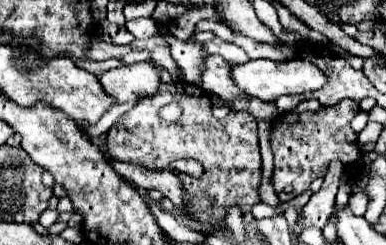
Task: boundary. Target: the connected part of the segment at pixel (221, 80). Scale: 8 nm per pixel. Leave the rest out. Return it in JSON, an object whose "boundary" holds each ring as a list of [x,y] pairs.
{"boundary":[[[221,55],[207,57],[207,69],[201,79],[203,79],[201,87],[207,93],[215,93],[223,101],[241,101],[241,99],[251,101],[251,99],[255,99],[237,87],[237,83],[231,77],[231,67],[227,65],[227,61]]]}

